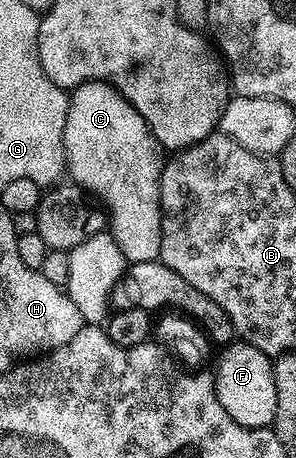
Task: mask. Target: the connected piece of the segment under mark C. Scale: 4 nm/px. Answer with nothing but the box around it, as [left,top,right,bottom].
[64,81,164,263]

